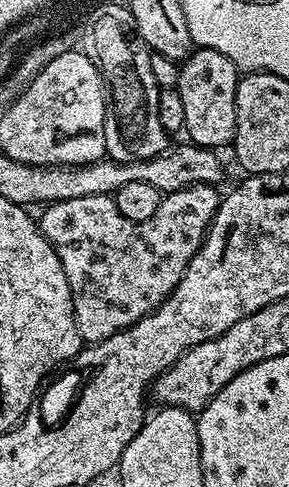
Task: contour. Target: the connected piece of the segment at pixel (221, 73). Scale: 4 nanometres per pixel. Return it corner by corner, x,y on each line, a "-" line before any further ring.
197,48
180,63
180,68
177,91
183,96
184,133
189,134
188,141
194,146
228,147
237,135
235,92
239,71
236,64
227,60
223,52

